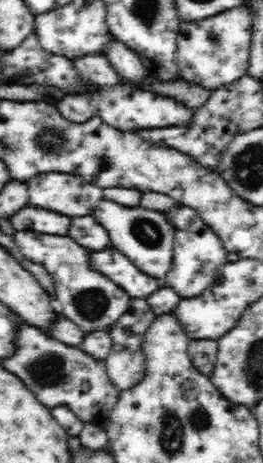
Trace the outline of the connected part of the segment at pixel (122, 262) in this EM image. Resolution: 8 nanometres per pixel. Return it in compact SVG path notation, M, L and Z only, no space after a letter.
M114 247L94 251L95 258L91 263L95 269L102 271L107 278L113 279L115 283L127 291L130 298L149 298L153 292L163 288L165 282L160 278L153 278L142 269L135 266L131 258L127 258L121 250Z

